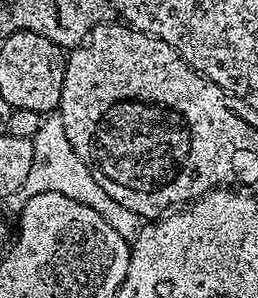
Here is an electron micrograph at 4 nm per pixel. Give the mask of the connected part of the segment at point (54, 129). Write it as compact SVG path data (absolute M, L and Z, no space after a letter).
M48 115L41 120L38 135L32 138L32 146L34 147L34 163L30 165L30 175L26 175L26 183L22 190L25 198L46 191L66 195L66 199L74 199L78 203L98 211L98 215L102 215L106 219L106 223L110 223L110 227L114 227L114 231L118 231L118 235L122 235L122 239L126 239L129 243L136 240L140 234L142 219L134 211L122 207L122 203L110 199L110 195L106 195L106 191L102 191L102 187L98 187L98 183L94 179L94 175L90 175L86 163L82 163L82 159L78 159L74 147L70 147L70 139L66 139L66 127L62 127L62 119L58 115Z

